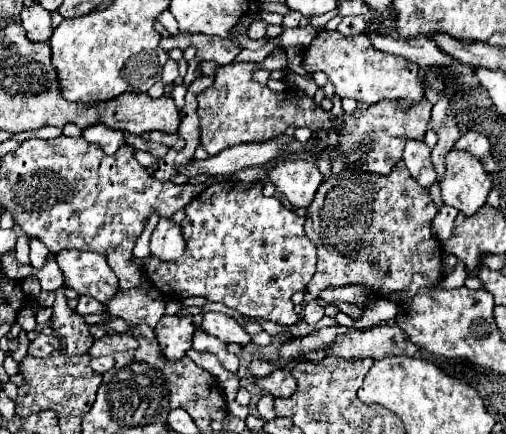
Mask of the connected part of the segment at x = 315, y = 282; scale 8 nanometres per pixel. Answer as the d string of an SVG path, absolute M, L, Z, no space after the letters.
M395 167L387 177L375 173L355 173L343 169L337 177L331 177L321 183L313 203L307 209L307 227L305 235L317 247L317 271L307 285L307 291L313 299L327 287L339 287L349 283L359 283L371 291L387 297L393 291L409 289L411 277L415 273L429 273L431 279L441 277L441 249L437 239L431 233L431 221L437 215L437 207L429 197L429 191L423 189L405 167Z

